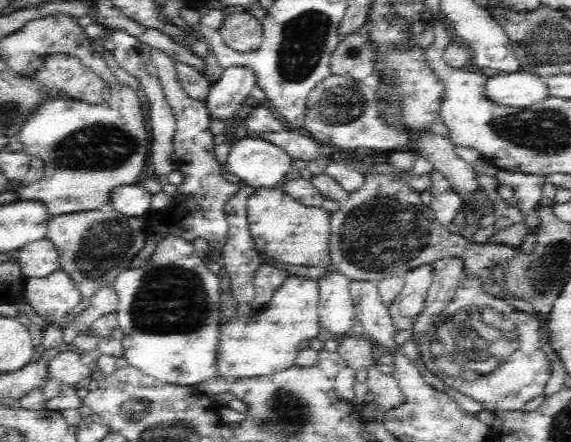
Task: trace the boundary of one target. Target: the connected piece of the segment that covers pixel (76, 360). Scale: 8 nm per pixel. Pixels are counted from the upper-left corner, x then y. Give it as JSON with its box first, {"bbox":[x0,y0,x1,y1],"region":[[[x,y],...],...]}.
{"bbox":[49,347,92,385],"region":[[[66,347],[51,359],[49,376],[73,385],[92,373],[92,366],[82,362],[81,354],[77,350]]]}

